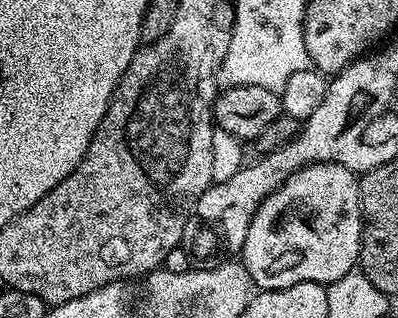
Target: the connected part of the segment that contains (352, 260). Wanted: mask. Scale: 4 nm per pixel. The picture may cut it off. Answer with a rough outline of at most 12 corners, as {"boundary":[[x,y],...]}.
{"boundary":[[311,163],[250,221],[260,291],[346,277],[360,257],[360,181]]}

